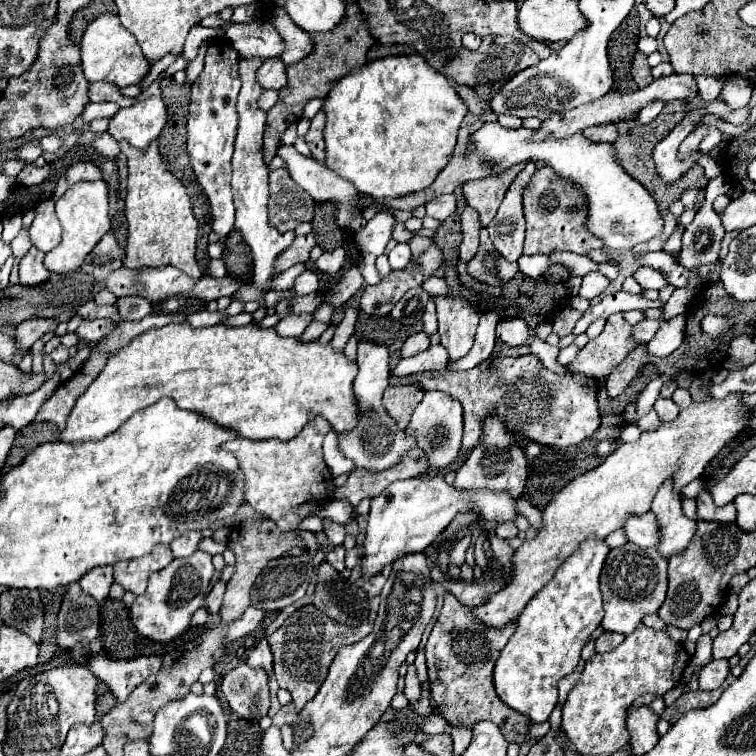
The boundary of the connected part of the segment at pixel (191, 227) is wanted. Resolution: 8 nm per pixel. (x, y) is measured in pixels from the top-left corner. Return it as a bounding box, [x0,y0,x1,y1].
[119,139,201,277]

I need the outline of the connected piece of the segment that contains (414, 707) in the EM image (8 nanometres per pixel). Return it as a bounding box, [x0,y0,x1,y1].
[409,681,433,719]

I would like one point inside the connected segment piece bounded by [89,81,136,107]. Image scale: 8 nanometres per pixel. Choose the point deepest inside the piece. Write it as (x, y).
(99, 91)

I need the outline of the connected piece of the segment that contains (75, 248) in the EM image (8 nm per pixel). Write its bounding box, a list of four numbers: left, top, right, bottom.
[45,181,111,273]

